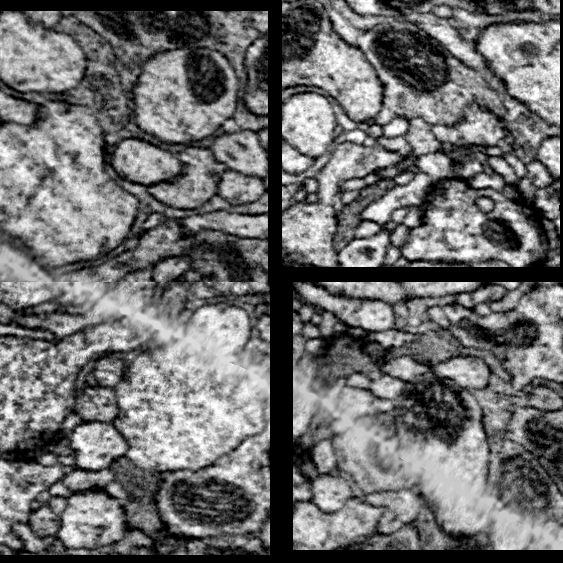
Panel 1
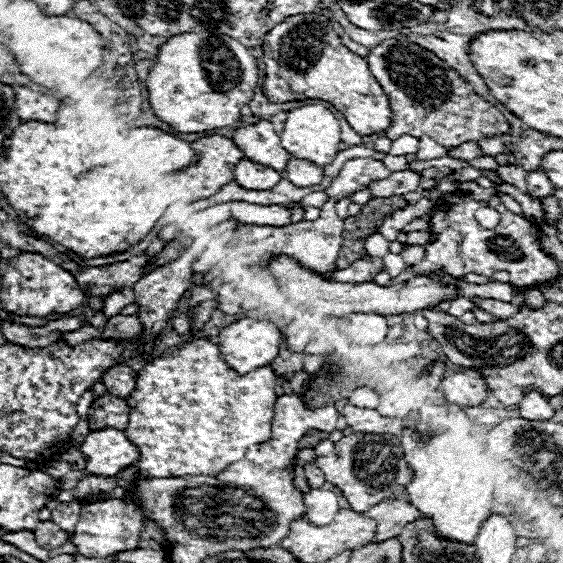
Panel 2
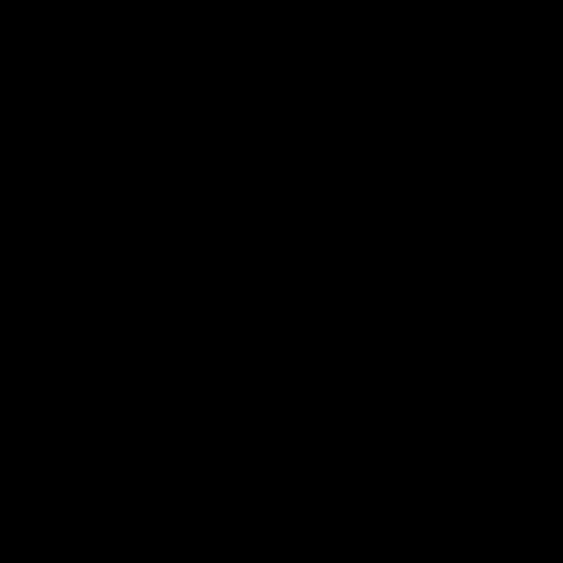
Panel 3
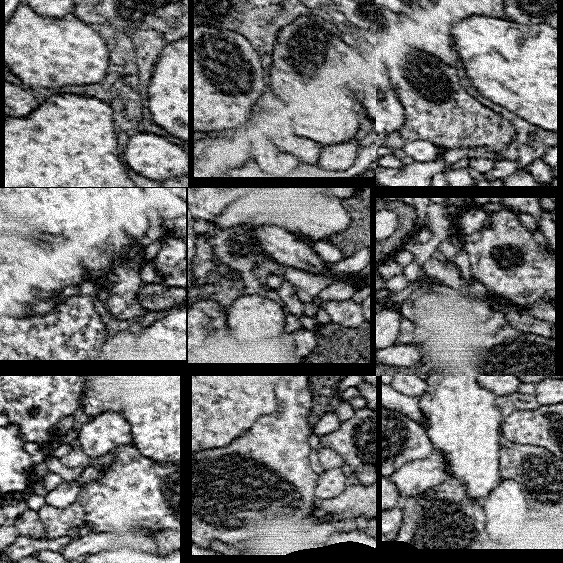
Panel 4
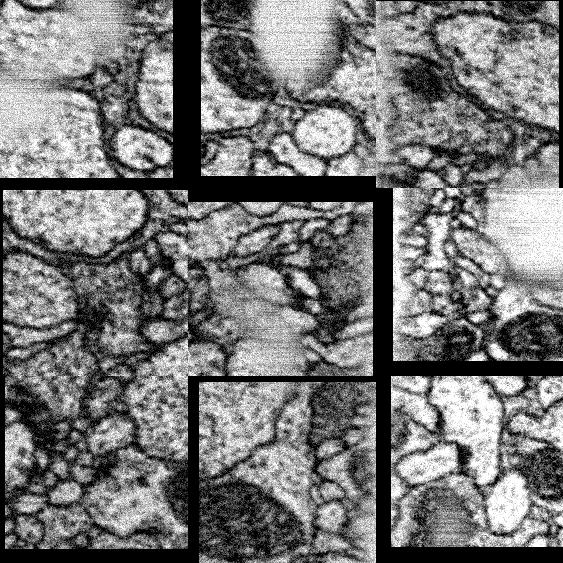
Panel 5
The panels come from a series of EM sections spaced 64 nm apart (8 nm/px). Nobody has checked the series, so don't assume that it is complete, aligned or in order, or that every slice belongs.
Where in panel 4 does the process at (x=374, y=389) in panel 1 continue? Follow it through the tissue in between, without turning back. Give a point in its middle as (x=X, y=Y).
(x=404, y=381)

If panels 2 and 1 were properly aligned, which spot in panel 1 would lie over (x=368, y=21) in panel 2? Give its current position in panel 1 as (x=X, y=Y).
(x=362, y=7)

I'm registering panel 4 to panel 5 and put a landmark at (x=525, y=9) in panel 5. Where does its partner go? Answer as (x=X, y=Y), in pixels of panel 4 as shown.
(x=531, y=9)

